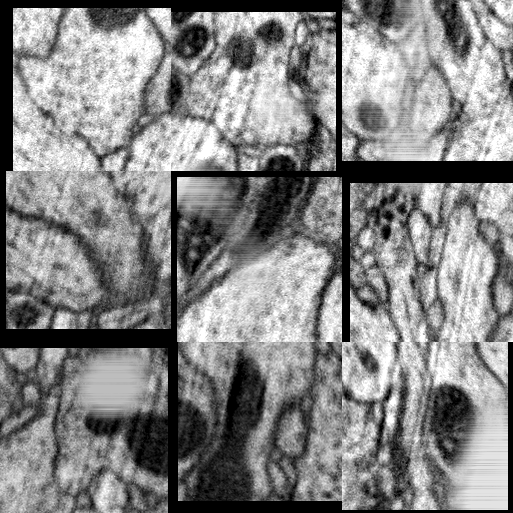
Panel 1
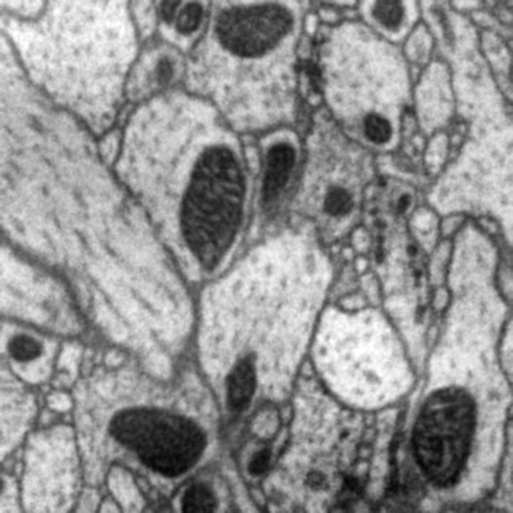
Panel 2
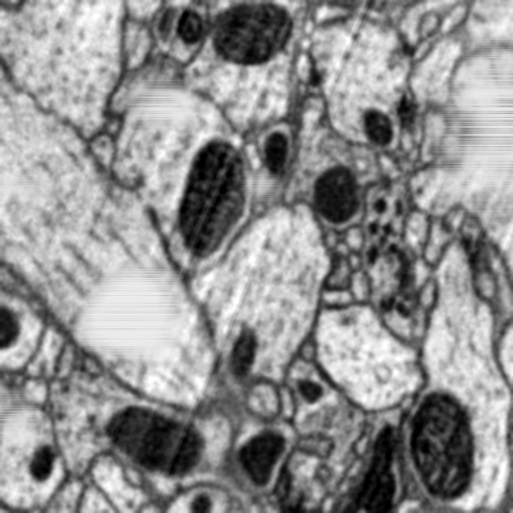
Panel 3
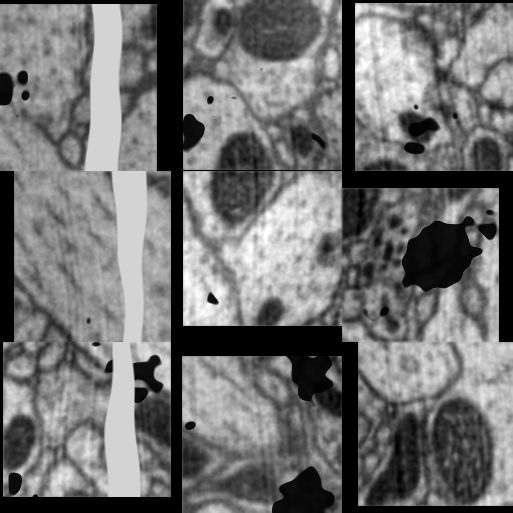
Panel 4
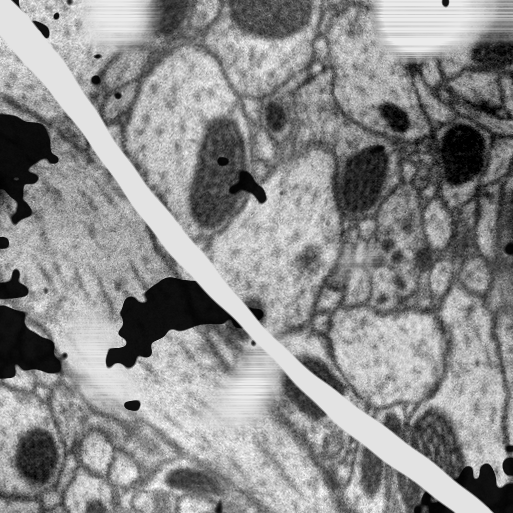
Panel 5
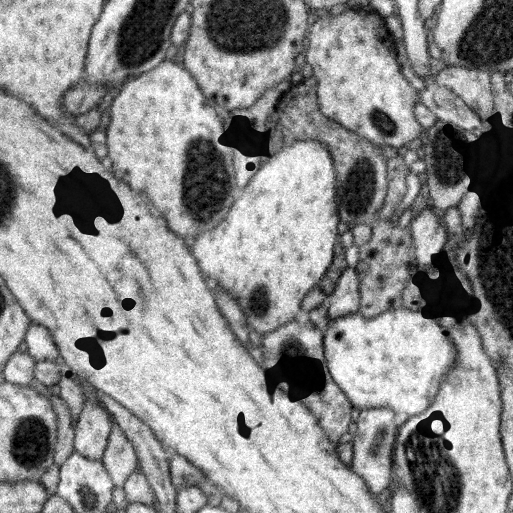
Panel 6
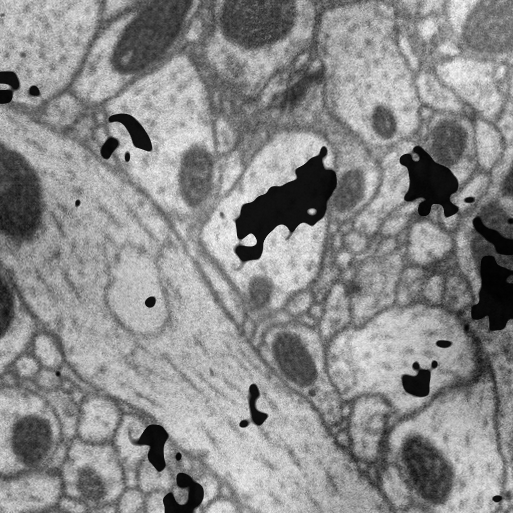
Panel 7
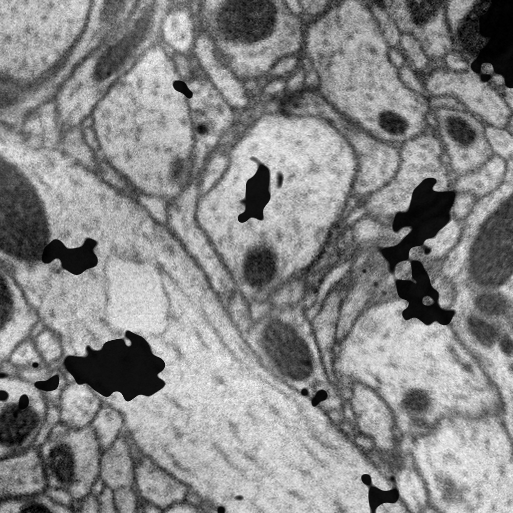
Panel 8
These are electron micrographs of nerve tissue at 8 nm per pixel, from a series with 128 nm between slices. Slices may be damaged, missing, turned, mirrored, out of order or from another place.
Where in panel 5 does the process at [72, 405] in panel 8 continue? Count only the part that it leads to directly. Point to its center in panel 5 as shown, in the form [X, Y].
[96, 452]

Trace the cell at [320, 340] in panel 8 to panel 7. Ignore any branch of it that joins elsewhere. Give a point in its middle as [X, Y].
[336, 311]

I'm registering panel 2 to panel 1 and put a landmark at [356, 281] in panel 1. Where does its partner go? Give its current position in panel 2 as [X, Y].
[349, 291]

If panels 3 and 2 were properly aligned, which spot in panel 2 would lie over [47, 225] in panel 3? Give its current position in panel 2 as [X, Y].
[58, 221]

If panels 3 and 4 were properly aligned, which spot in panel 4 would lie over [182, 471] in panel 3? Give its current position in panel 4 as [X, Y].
[199, 484]

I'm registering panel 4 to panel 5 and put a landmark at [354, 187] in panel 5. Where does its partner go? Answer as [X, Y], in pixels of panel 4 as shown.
[352, 211]

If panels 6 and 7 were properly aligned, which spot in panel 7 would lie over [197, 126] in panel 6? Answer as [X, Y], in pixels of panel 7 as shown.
[199, 125]

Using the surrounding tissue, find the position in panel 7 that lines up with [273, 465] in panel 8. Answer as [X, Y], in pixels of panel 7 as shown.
[279, 464]

